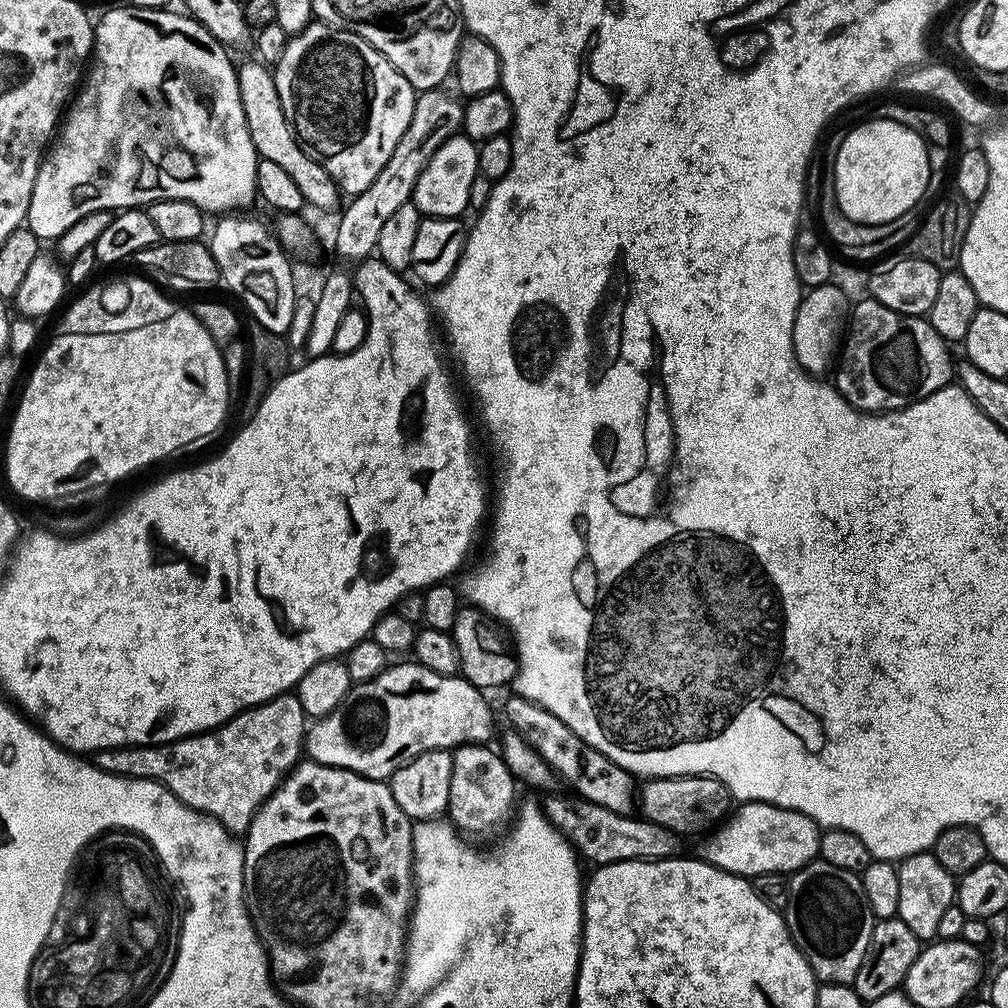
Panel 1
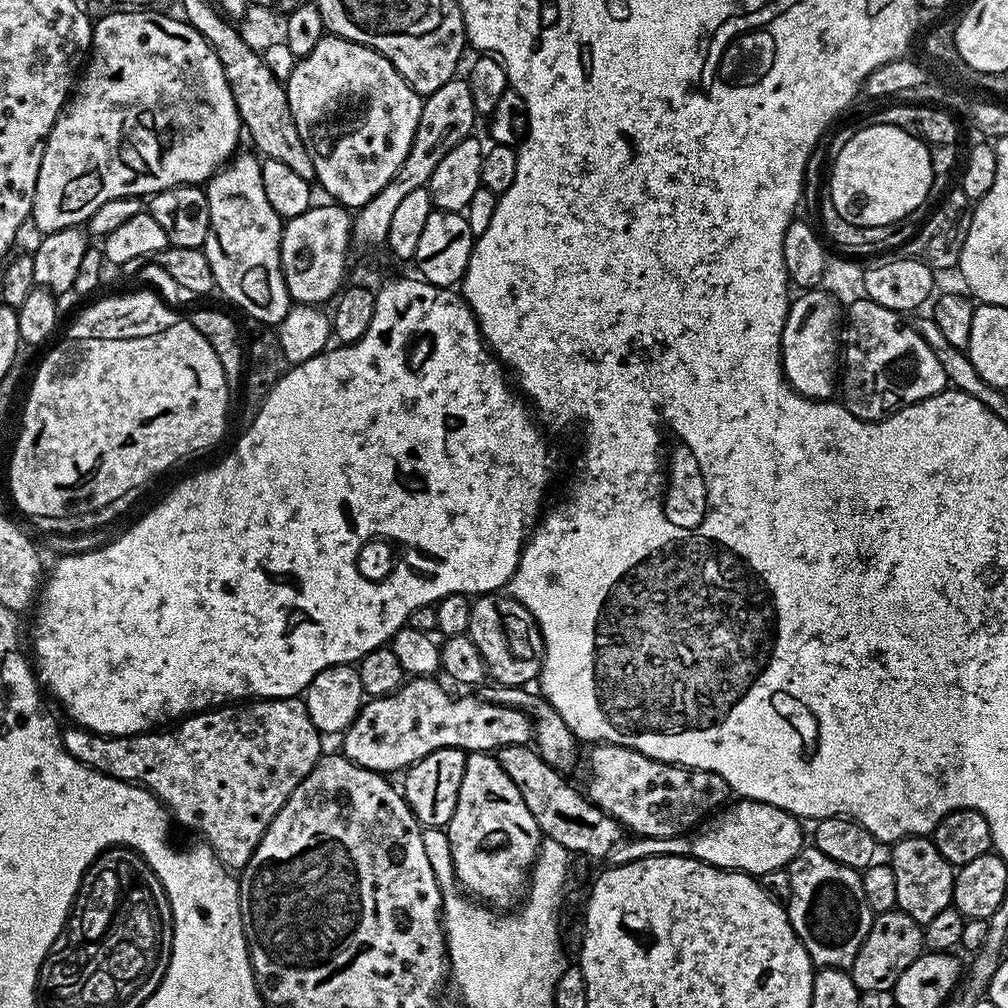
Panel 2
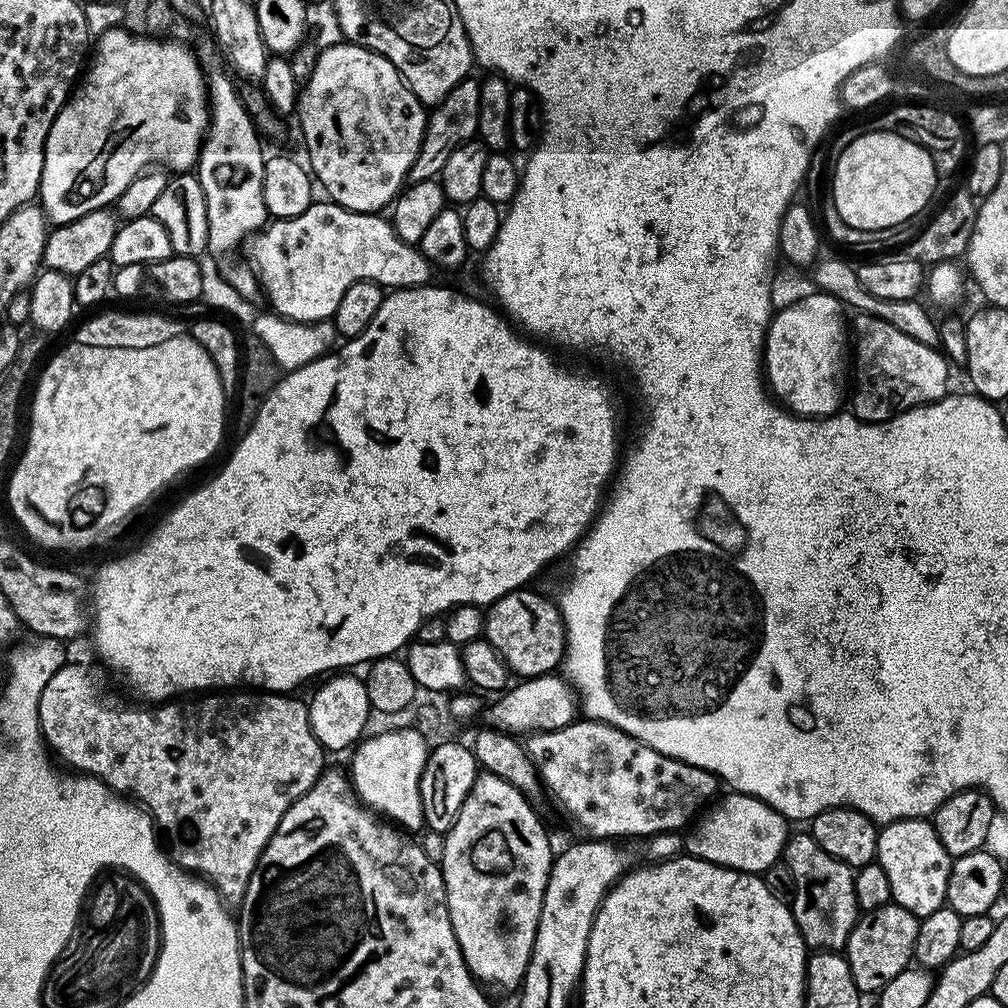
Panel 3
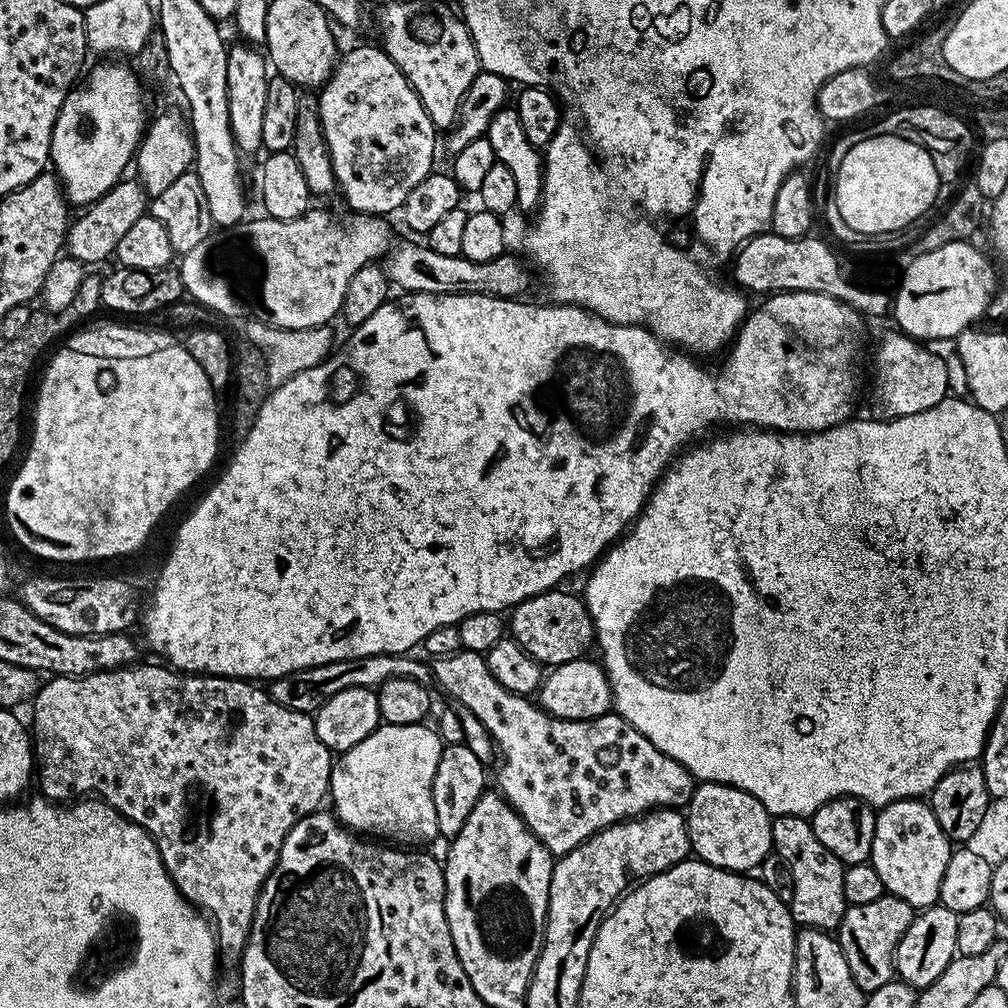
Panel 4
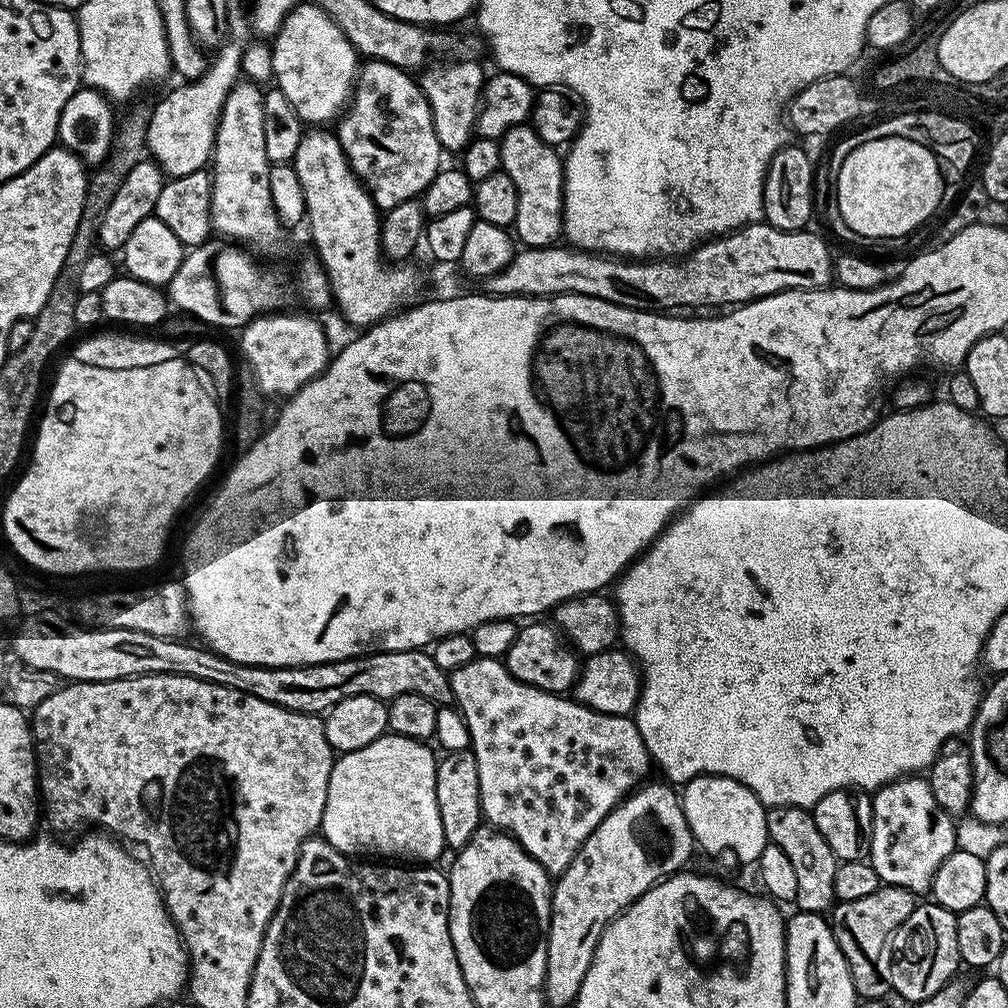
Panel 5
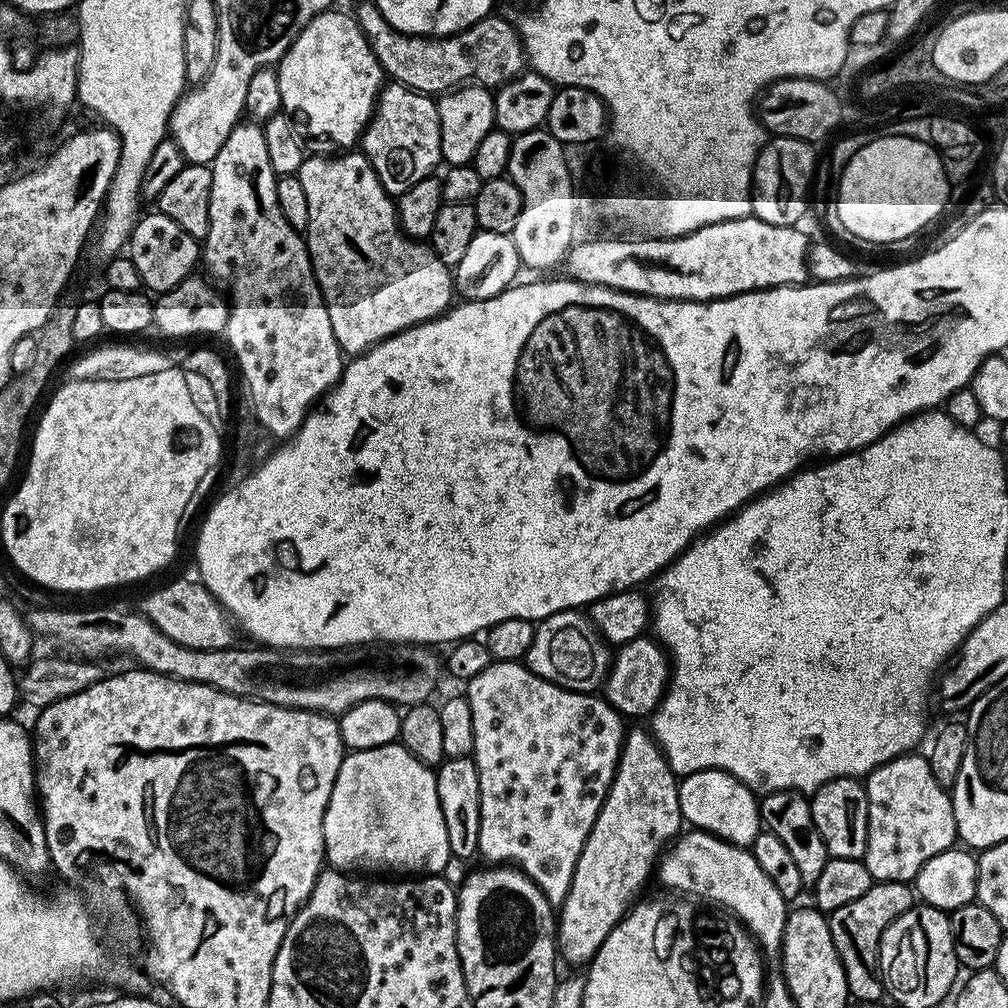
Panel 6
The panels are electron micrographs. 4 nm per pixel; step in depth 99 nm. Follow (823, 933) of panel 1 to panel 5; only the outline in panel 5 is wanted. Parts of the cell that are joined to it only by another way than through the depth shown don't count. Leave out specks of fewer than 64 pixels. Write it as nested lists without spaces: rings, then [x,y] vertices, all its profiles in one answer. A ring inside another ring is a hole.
[[[778,806],[766,811],[766,830],[773,844],[782,846],[798,874],[798,894],[795,907],[802,912],[827,913],[833,907],[832,879],[838,863],[834,850],[826,846],[826,838],[818,830],[811,811],[798,806]]]

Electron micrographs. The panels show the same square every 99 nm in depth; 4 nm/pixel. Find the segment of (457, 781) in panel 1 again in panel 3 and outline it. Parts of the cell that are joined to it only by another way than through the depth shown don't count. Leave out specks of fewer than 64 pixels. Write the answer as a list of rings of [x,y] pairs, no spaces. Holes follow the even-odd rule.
[[[481,771],[477,775],[474,786],[470,786],[470,794],[466,794],[466,802],[462,802],[462,810],[454,822],[454,826],[447,832],[444,837],[445,853],[439,862],[440,870],[444,874],[444,885],[446,886],[446,898],[448,899],[448,909],[450,910],[450,922],[454,926],[454,934],[458,938],[458,946],[464,955],[466,966],[476,977],[481,985],[489,989],[501,988],[502,991],[508,992],[519,989],[524,983],[524,975],[530,962],[530,954],[534,950],[534,938],[538,930],[538,918],[542,914],[542,898],[546,894],[546,886],[550,878],[550,870],[554,859],[552,844],[548,841],[548,832],[544,829],[542,821],[536,817],[536,812],[532,809],[532,804],[525,793],[519,792],[510,782],[498,778],[494,774]]]

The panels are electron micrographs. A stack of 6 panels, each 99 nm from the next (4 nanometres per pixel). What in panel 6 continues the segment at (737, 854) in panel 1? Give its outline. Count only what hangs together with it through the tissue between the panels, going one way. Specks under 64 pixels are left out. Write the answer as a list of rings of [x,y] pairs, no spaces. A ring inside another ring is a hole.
[[[720,768],[702,770],[683,777],[679,786],[680,815],[687,823],[688,820],[692,823],[689,825],[693,829],[709,832],[719,840],[741,846],[752,845],[756,835],[761,832],[757,793],[750,791],[741,780],[728,772],[723,772]]]

